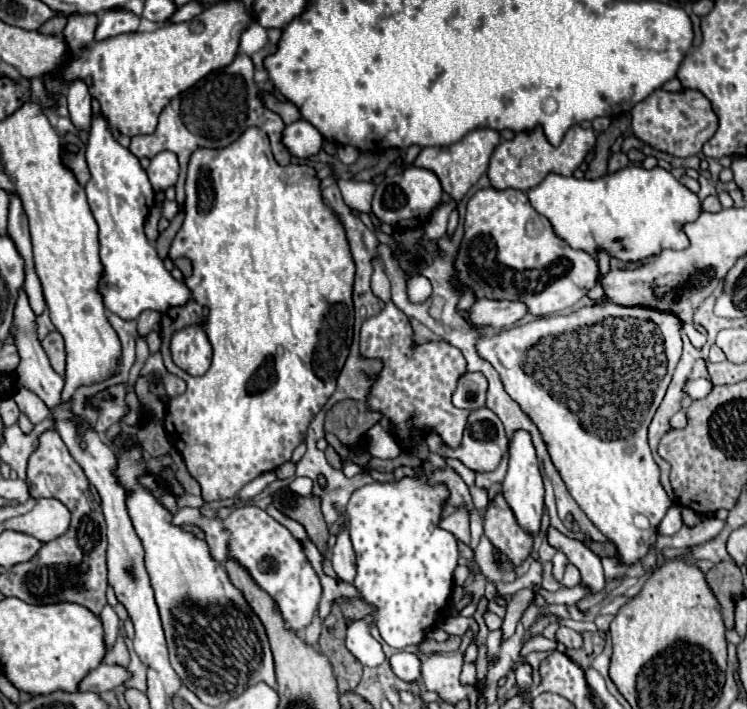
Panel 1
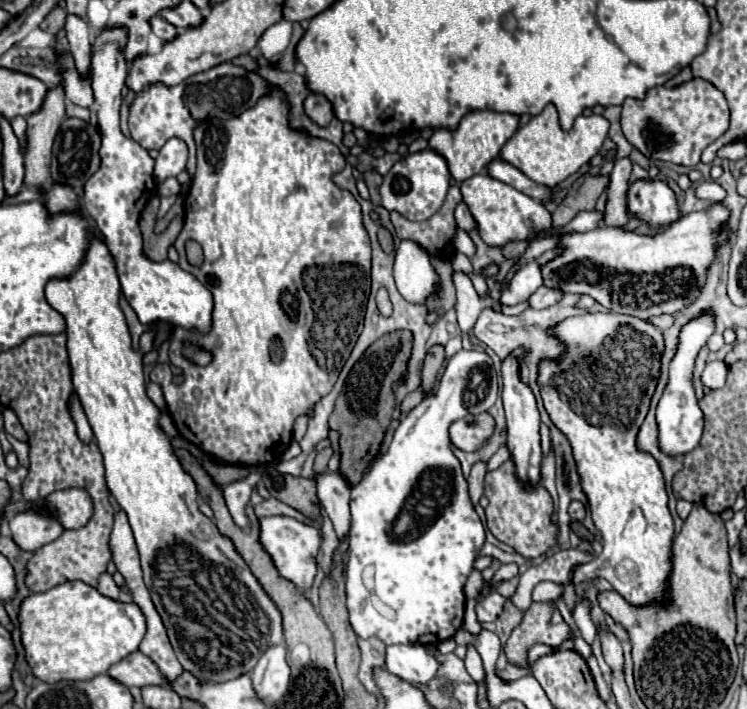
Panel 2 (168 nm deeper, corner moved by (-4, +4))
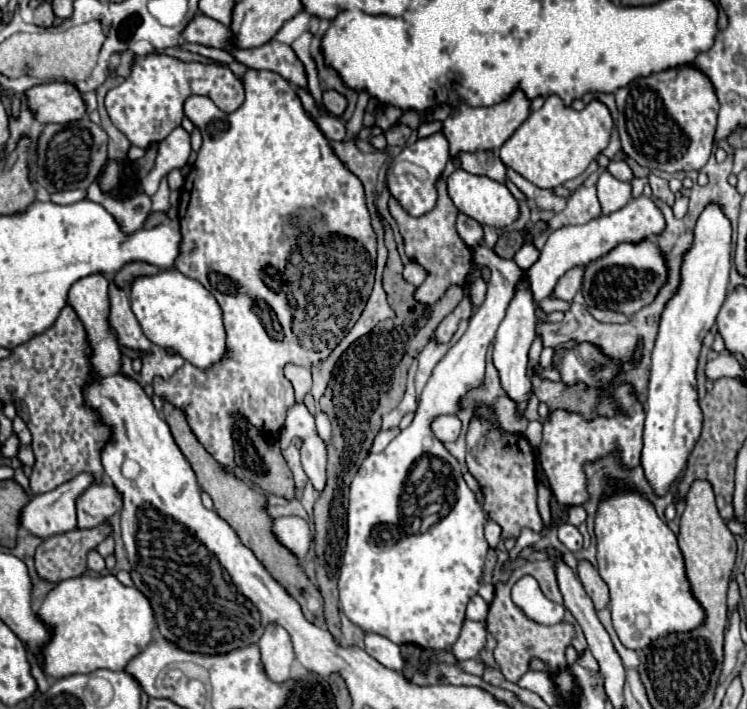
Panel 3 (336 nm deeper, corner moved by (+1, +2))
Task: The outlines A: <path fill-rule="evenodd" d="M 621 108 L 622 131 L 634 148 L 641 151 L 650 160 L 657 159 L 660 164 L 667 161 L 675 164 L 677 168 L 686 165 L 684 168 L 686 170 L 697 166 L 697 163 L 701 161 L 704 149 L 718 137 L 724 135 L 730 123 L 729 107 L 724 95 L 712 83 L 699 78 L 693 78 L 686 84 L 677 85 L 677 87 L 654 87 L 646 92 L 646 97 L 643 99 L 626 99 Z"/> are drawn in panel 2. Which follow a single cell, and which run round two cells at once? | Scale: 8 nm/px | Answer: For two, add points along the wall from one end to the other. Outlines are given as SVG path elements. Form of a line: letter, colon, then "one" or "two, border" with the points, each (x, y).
A: one

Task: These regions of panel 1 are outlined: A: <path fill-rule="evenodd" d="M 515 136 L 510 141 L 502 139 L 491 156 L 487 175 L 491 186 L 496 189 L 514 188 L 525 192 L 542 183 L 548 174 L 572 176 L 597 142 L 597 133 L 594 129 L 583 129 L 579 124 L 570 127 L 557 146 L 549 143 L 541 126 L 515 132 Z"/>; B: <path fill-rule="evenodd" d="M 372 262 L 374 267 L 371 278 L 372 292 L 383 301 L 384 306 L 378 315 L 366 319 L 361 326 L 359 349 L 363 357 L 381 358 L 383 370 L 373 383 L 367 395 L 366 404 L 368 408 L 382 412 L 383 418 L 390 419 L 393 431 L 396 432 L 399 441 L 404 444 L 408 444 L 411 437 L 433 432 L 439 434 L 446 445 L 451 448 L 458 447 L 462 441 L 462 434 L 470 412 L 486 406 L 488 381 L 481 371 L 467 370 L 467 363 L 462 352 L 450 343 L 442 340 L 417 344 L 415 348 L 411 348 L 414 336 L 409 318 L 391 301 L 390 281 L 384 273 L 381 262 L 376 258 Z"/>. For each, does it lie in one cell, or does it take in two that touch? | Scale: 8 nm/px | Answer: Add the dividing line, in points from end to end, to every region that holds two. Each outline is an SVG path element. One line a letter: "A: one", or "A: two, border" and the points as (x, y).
A: one
B: two, border (466, 369), (454, 384), (450, 403), (458, 408), (471, 411)

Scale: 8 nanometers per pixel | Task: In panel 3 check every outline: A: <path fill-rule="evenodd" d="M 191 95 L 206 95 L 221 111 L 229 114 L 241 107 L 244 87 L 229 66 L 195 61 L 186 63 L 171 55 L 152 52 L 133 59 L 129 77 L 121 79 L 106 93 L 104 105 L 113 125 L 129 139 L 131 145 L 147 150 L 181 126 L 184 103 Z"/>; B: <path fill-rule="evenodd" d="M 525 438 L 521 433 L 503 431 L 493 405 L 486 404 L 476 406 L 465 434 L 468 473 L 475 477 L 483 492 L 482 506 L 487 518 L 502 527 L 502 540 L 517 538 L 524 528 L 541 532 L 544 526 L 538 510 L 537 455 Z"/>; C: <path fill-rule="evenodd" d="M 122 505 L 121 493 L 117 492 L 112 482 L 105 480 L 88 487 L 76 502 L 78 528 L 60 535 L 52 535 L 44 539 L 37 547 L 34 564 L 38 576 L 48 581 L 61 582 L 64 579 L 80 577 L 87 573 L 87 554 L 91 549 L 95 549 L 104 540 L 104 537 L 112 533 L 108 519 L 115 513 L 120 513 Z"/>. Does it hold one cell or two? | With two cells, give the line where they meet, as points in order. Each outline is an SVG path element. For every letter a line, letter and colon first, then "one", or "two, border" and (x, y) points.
A: one
B: one
C: two, border (107, 522), (104, 521), (91, 528), (78, 528)

